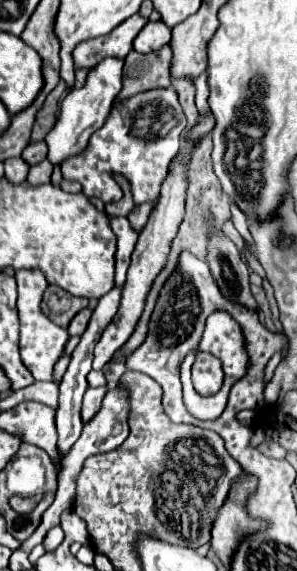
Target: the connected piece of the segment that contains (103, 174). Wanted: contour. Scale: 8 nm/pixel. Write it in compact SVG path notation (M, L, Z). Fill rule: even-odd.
M156 88L134 94L112 106L106 124L90 136L86 150L60 164L62 176L82 184L82 192L88 198L96 196L102 202L118 202L122 198L122 190L114 180L114 174L122 174L130 182L134 204L156 200L160 184L168 174L168 164L180 150L178 136L184 128L186 116L174 88ZM84 156L90 156L90 160L84 160Z

